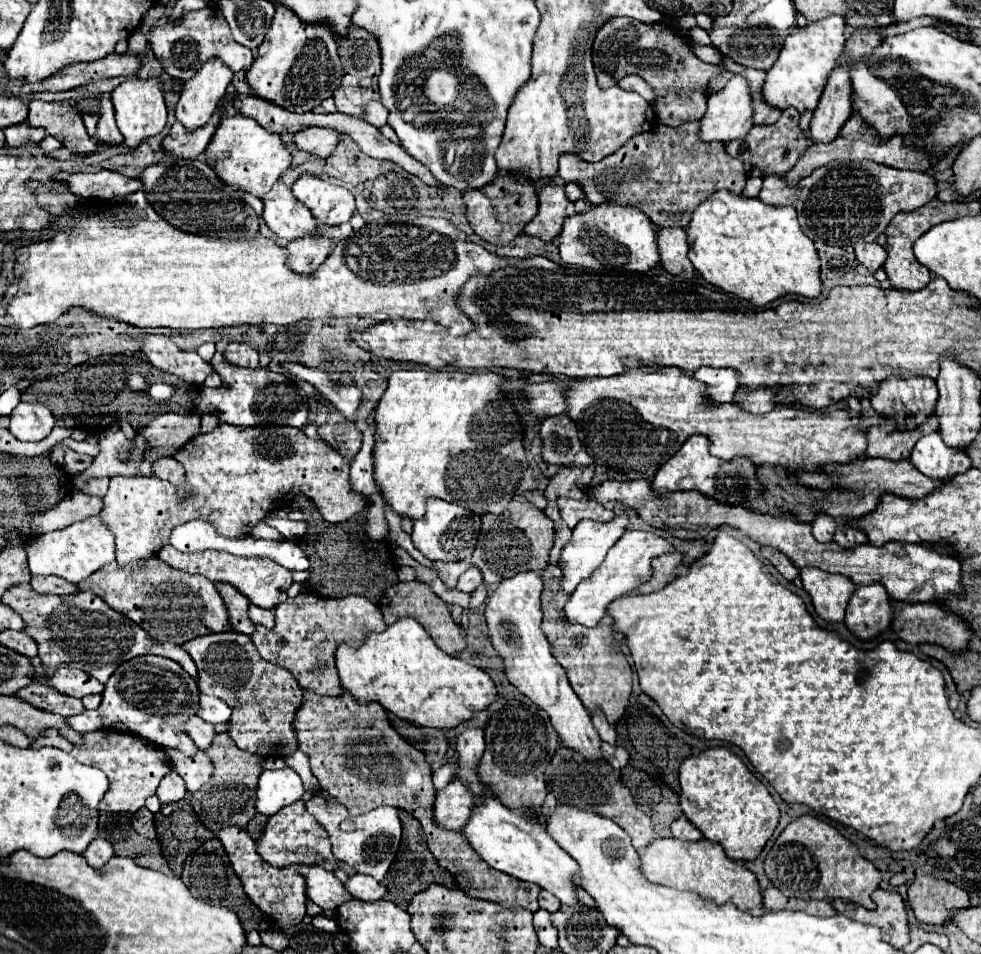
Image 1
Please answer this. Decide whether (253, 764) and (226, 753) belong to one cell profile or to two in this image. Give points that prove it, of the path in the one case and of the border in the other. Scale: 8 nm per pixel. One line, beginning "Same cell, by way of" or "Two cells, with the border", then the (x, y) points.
Same cell, by way of (239, 762)

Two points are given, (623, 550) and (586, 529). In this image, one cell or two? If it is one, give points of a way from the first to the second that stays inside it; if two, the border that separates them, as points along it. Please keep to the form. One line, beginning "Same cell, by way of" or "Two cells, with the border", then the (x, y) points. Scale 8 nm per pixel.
Two cells, with the border (570, 595), (583, 580), (589, 578), (601, 566), (605, 556), (607, 556), (607, 552), (628, 531)

